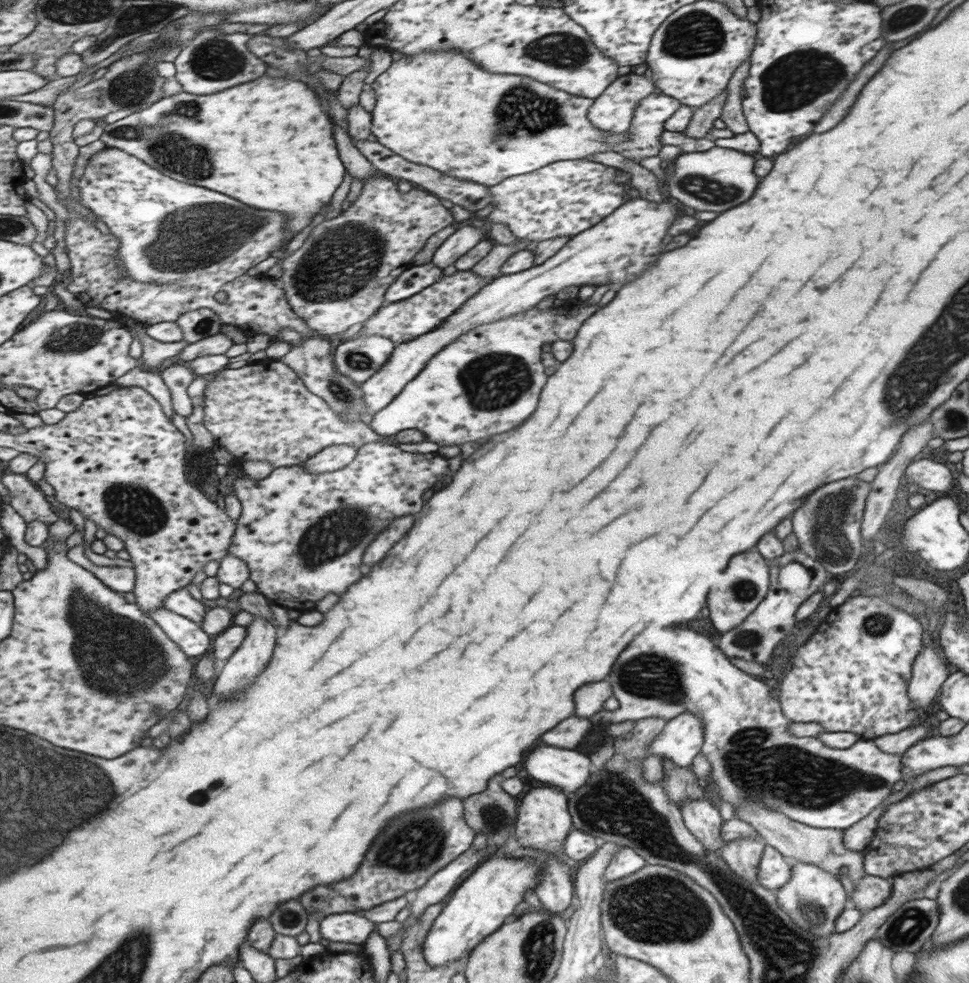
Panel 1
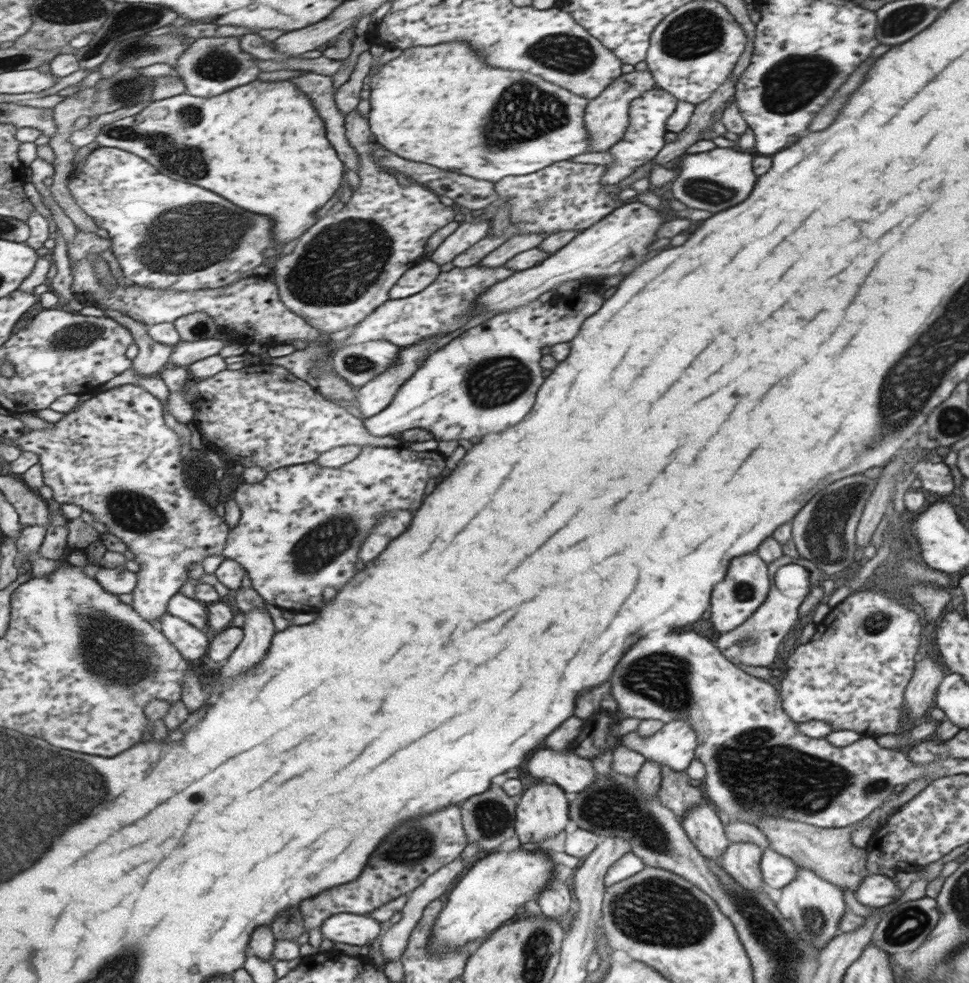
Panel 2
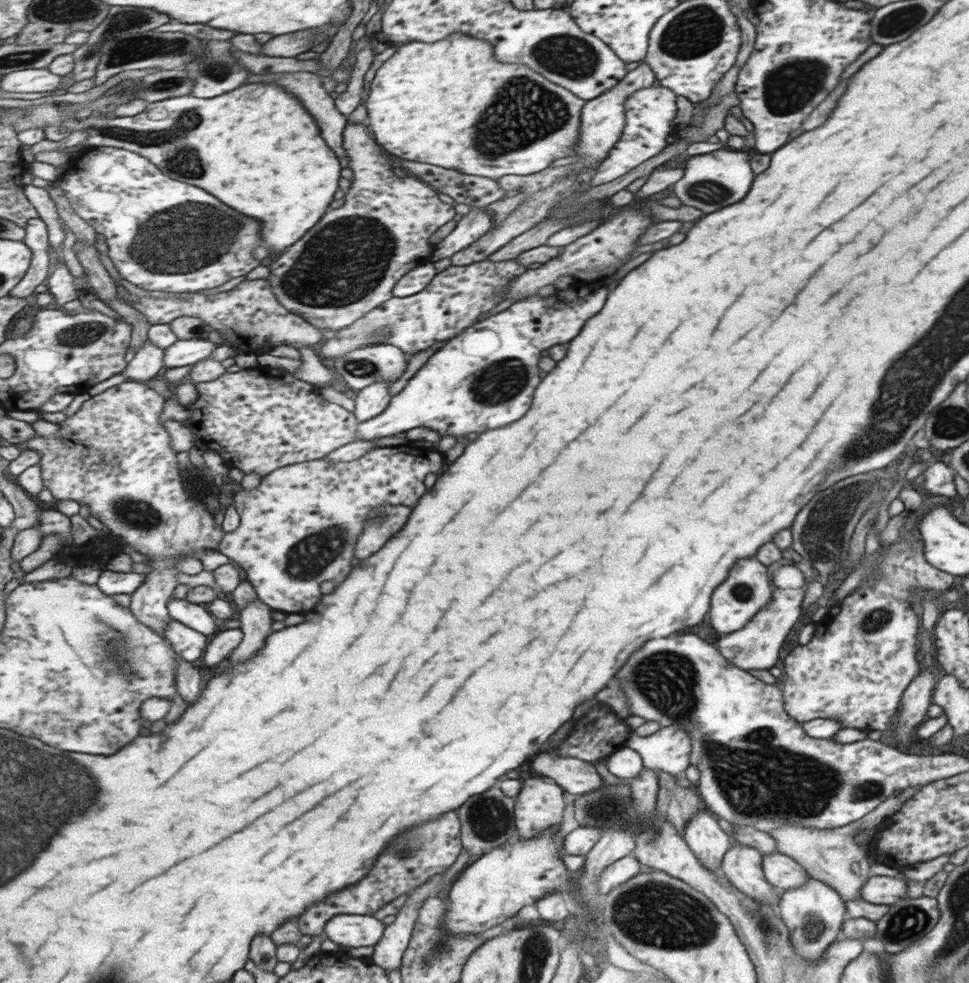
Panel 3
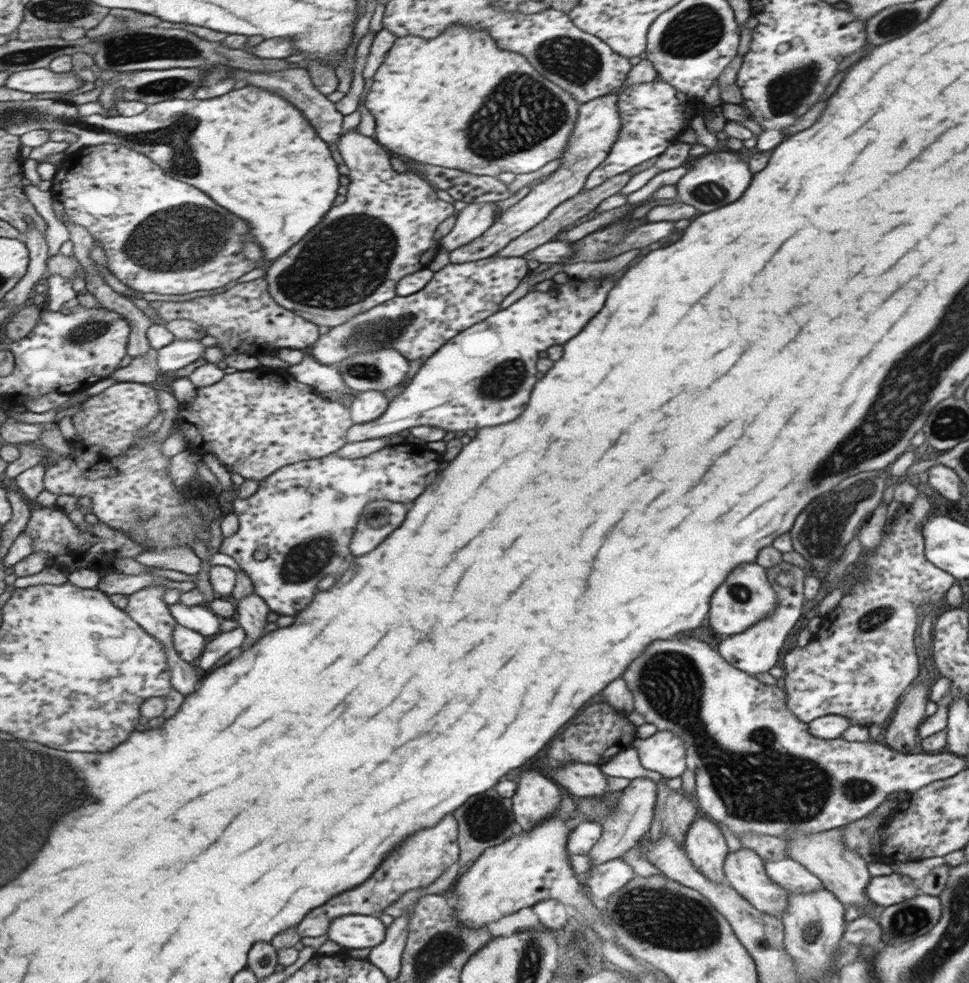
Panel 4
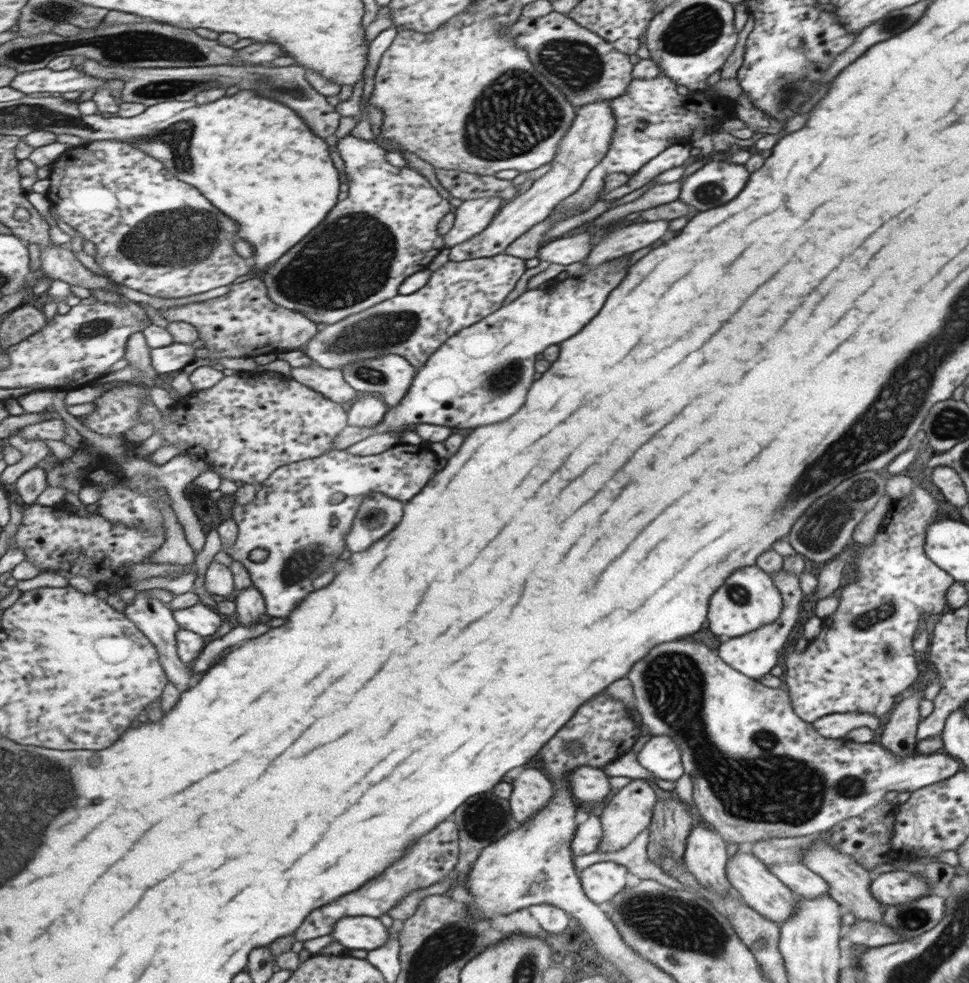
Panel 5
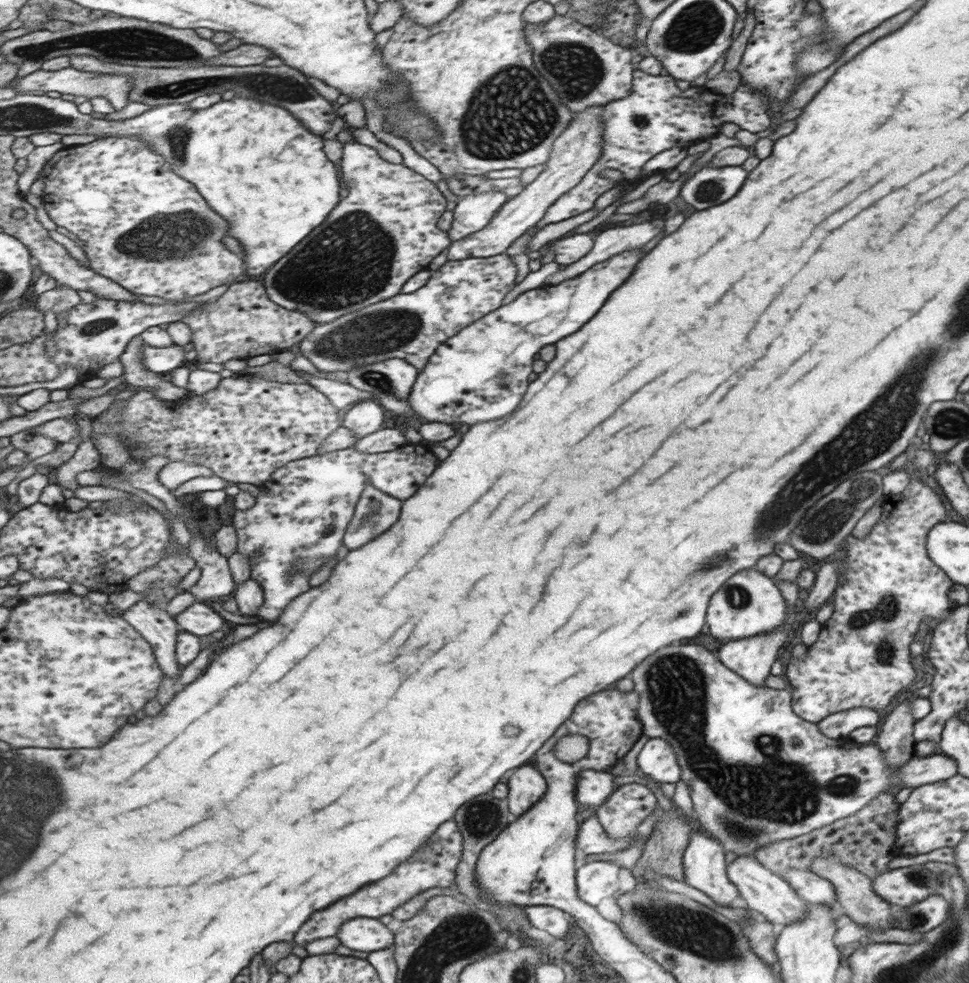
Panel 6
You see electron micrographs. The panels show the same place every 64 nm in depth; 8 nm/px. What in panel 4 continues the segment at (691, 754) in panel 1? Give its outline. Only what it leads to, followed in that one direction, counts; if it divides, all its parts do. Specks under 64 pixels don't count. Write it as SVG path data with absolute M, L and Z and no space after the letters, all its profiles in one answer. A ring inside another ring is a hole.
M663 729L651 736L634 738L632 747L645 770L659 773L661 777L675 778L687 768L686 746L680 735Z

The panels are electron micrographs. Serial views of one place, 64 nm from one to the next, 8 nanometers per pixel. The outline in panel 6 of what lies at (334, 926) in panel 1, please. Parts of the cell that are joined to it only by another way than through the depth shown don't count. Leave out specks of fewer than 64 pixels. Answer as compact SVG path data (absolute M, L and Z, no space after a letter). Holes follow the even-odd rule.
M357 917L345 921L337 936L345 948L366 953L385 950L395 942L395 935L376 918Z

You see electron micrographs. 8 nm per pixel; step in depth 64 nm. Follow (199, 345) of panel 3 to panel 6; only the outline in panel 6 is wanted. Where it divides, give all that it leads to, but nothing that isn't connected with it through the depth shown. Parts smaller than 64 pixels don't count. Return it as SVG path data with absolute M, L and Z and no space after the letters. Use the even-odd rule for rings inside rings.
M144 344L143 346L143 366L147 370L155 373L165 373L175 371L187 365L187 352L183 346L174 345L169 348L156 348Z

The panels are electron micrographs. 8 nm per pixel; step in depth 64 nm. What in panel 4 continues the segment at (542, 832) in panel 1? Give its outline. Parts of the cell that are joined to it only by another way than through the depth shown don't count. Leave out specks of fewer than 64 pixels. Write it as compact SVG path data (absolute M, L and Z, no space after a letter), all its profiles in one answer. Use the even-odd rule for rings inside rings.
M526 770L519 775L516 792L510 796L510 800L514 822L521 827L522 832L527 832L553 815L561 804L561 794L547 777Z

